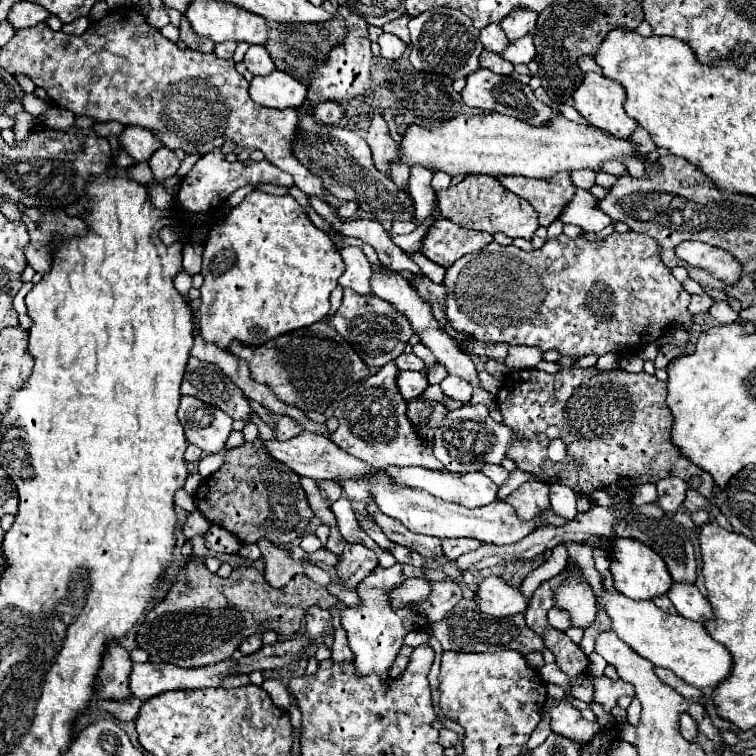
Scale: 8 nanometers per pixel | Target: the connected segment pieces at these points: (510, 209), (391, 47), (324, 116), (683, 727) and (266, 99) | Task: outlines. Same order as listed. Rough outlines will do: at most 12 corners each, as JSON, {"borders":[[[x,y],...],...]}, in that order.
{"borders":[[[488,175],[438,191],[442,217],[530,241],[528,201]],[[382,33],[380,55],[398,59],[406,51],[406,43],[390,33]],[[320,103],[314,115],[326,125],[338,125],[346,115],[340,103]],[[690,713],[680,716],[680,733],[688,741],[696,741],[698,723]],[[284,71],[250,81],[254,103],[272,109],[298,109],[306,99]]]}

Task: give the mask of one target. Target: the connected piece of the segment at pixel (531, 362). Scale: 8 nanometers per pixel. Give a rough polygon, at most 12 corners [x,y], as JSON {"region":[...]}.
{"region":[[510,347],[508,369],[536,367],[544,353],[534,347]]}

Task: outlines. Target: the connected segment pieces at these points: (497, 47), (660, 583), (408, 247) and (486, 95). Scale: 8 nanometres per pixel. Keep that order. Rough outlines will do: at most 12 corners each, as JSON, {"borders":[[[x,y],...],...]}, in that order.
{"borders":[[[500,23],[480,31],[484,49],[502,53],[508,47]],[[632,537],[612,541],[616,589],[630,599],[668,593],[664,559]],[[432,223],[418,225],[410,235],[396,235],[396,245],[410,253],[420,249],[422,233]],[[480,67],[466,77],[470,107],[544,125],[554,111],[530,85]]]}

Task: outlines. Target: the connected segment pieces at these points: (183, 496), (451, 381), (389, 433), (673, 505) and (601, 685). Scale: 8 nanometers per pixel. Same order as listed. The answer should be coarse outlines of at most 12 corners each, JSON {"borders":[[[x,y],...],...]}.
{"borders":[[[184,489],[176,492],[174,503],[189,512],[196,510],[194,498]],[[448,377],[440,383],[444,395],[468,403],[472,387],[464,379]],[[394,361],[334,411],[330,439],[372,467],[444,469],[396,389]],[[678,477],[656,483],[664,511],[676,513],[686,499],[688,483]],[[606,675],[594,679],[594,701],[606,713],[618,697],[634,697],[622,679],[610,681]]]}

